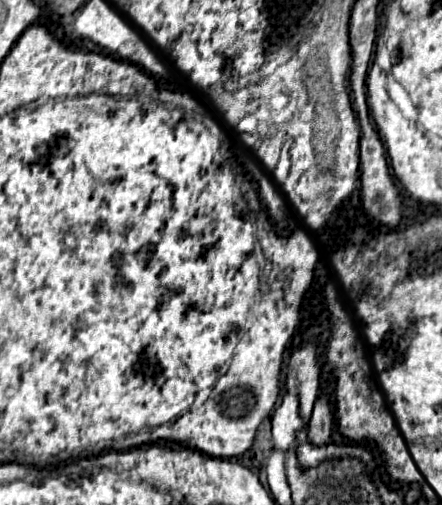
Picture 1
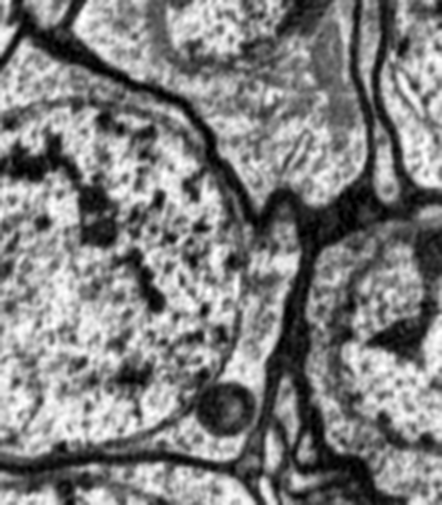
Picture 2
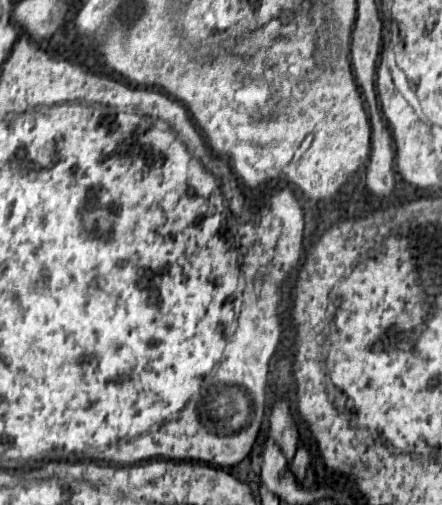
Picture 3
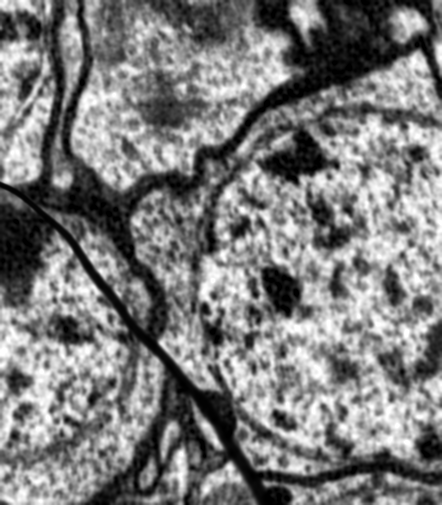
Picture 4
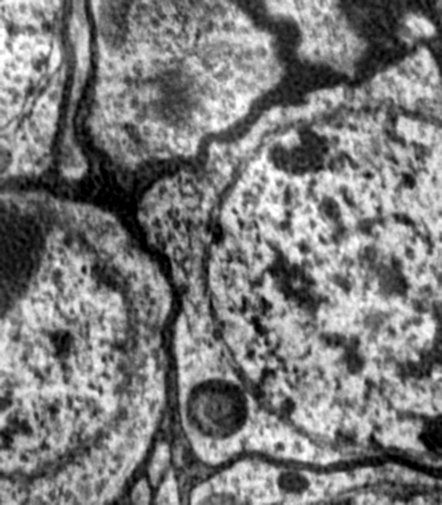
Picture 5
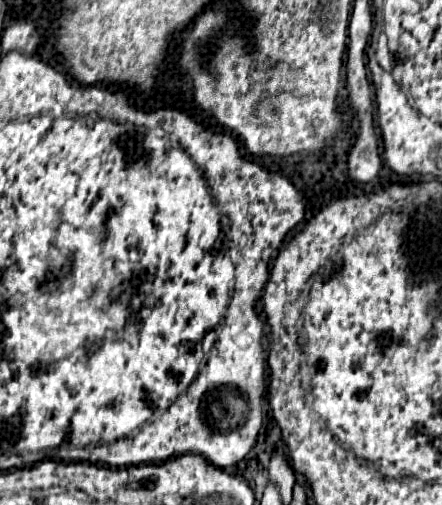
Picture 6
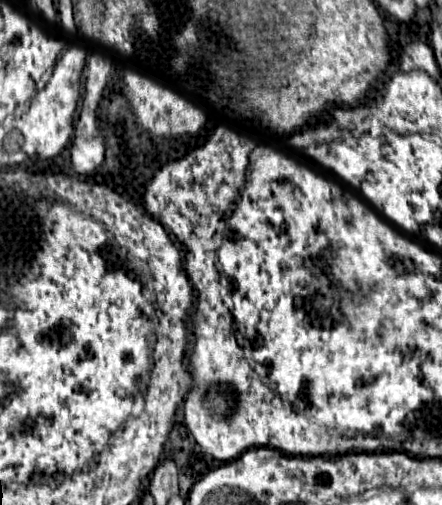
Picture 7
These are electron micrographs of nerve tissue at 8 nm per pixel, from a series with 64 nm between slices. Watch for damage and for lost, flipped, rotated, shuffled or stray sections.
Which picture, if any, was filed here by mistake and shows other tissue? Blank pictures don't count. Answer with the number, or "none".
none

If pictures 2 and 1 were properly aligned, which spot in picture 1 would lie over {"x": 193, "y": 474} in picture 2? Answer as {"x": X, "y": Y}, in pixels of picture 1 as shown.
{"x": 203, "y": 467}

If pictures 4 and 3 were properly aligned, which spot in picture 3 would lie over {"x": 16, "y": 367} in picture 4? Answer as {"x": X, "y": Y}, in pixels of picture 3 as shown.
{"x": 435, "y": 377}

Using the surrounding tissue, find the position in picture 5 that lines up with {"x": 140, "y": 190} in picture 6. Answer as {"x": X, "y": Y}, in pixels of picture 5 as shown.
{"x": 301, "y": 190}

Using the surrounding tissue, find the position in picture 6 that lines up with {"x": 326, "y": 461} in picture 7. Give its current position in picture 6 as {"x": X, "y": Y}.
{"x": 119, "y": 468}

